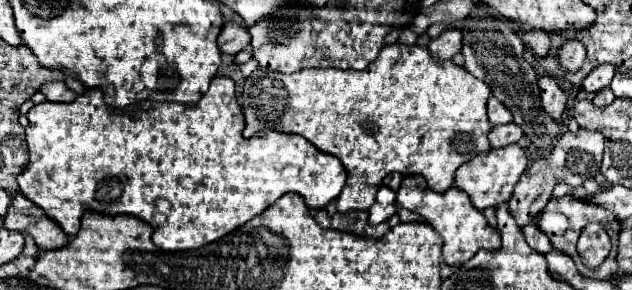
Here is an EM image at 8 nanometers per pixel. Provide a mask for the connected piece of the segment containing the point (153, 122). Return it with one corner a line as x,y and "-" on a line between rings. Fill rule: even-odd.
215,77
197,105
145,99
117,109
103,101
101,89
85,89
85,93
71,103
43,101
33,105
27,119
29,165
17,179
19,191
57,221
67,235
79,231
79,219
85,209
95,209
105,215
129,213
155,227
153,243
159,249
191,251
245,225
285,193
299,193
309,207
323,209
341,193
347,179
347,171
335,155
319,151
301,135
271,131
245,139
241,135
245,119
235,97
233,79
229,77
-
157,210
169,213
167,221
155,221
155,217
159,217

